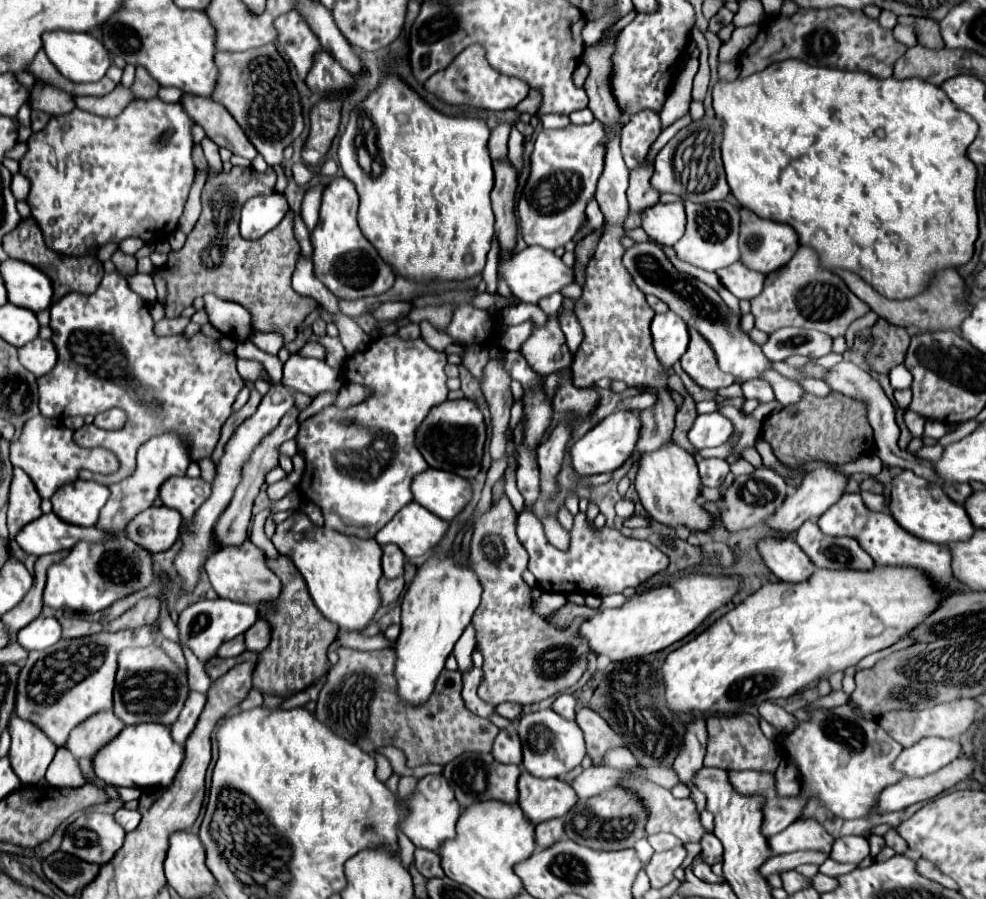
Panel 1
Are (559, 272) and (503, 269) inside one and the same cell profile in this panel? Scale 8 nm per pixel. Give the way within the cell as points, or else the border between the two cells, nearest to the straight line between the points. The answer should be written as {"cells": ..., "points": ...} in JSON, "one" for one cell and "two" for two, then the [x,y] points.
{"cells":"one","points":[[531,268]]}

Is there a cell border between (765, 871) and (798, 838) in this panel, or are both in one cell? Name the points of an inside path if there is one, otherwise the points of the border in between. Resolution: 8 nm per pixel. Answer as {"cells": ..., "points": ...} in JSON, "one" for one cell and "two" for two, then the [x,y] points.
{"cells":"two","points":[[771,857],[780,854],[794,853],[797,851],[816,851],[824,854],[829,853]]}

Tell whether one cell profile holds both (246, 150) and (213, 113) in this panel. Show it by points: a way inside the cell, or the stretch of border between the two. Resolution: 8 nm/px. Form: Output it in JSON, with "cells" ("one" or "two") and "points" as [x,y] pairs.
{"cells":"one","points":[[224,130]]}

